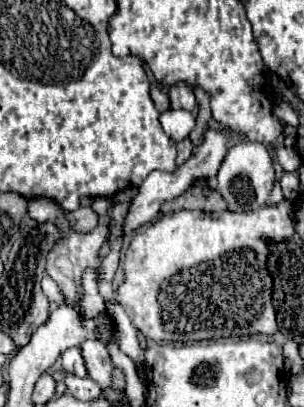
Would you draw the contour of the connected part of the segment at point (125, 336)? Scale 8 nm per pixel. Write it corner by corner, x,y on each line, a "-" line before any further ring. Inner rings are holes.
109,304
109,310
113,310
115,314
115,324
119,328
119,348
121,352
125,352
137,366
143,364
143,350
139,346
137,340
137,328
131,324
129,316
123,312
123,308
119,308
119,304

